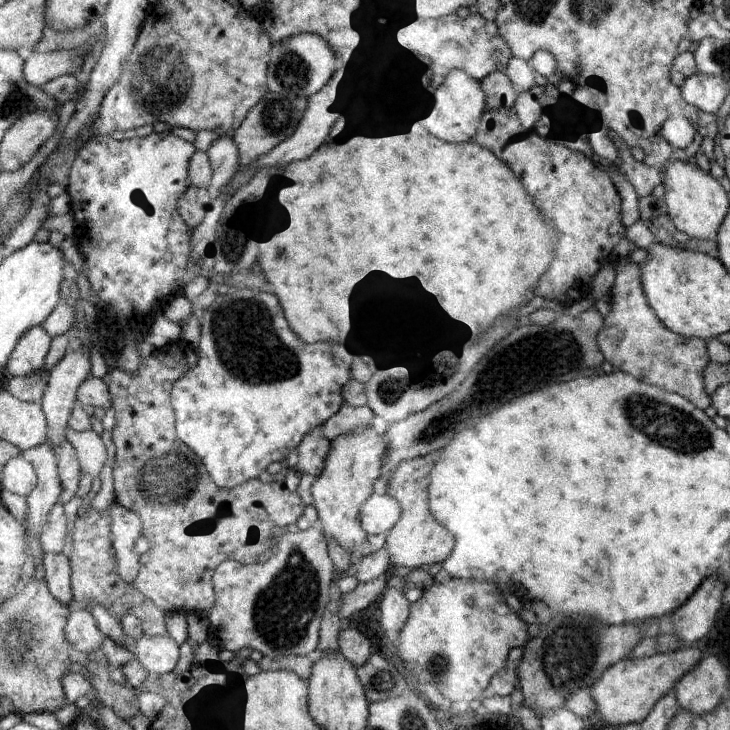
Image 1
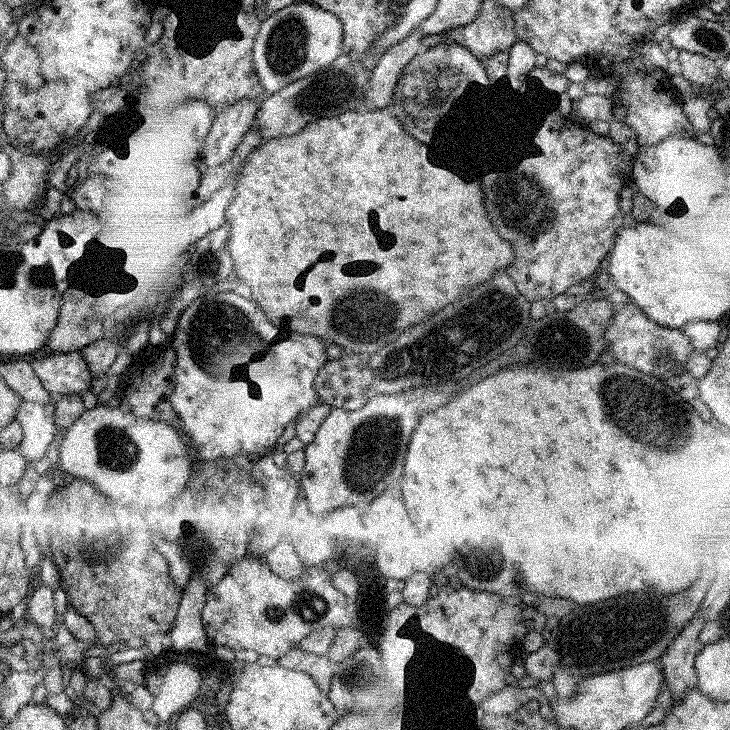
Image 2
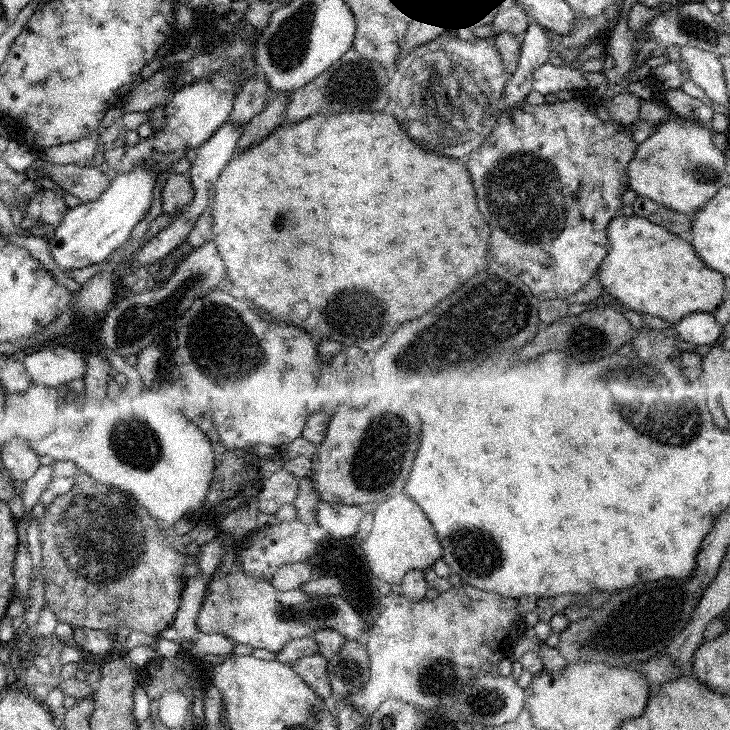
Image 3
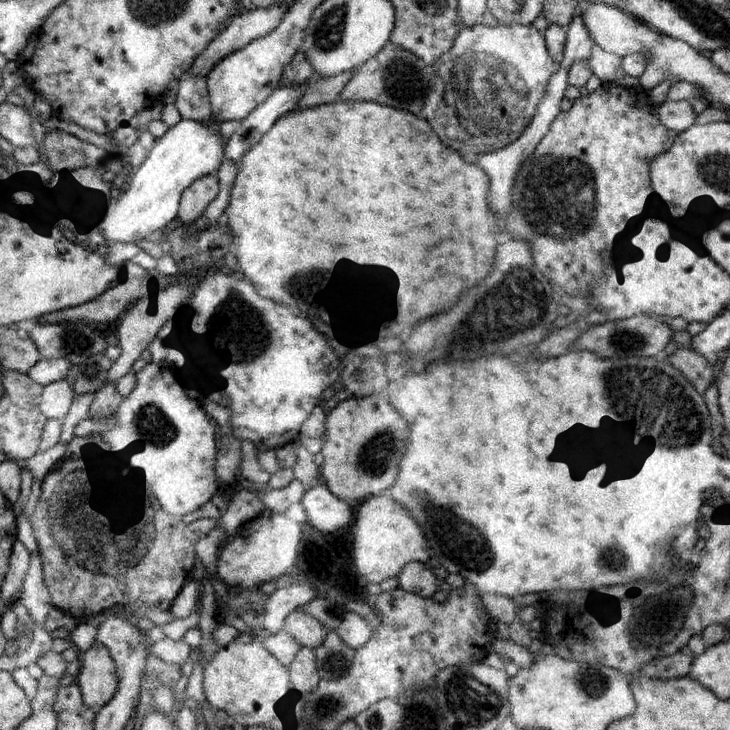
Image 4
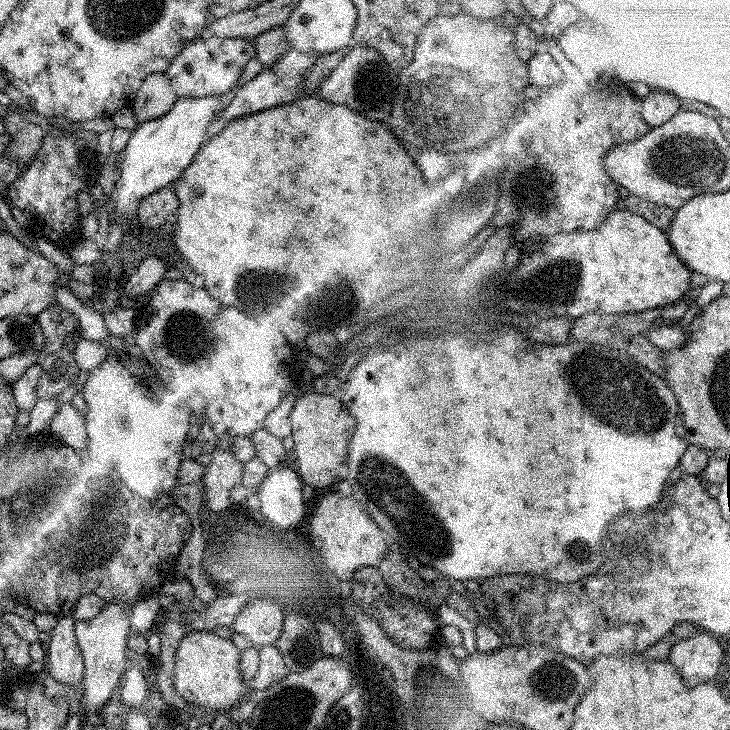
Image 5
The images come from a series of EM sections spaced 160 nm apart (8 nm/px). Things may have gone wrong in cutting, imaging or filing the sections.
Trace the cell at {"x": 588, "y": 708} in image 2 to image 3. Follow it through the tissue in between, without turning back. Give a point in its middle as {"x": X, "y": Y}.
{"x": 587, "y": 702}

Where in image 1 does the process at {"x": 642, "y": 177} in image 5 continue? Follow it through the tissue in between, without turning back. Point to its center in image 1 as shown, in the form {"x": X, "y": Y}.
{"x": 697, "y": 202}

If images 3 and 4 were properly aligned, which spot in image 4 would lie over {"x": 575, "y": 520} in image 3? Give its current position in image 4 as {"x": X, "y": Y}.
{"x": 575, "y": 525}

